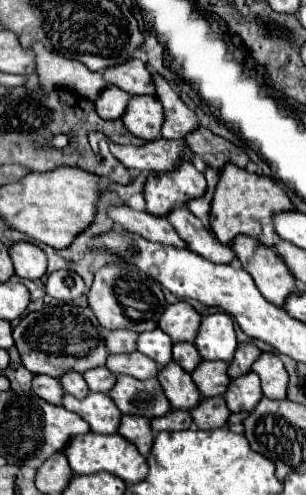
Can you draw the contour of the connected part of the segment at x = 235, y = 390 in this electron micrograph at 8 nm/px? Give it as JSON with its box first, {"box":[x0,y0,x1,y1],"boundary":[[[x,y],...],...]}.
{"box":[224,371,262,413],"boundary":[[[248,371],[246,375],[232,379],[224,399],[226,399],[226,405],[232,413],[252,411],[252,407],[256,407],[258,401],[262,399],[258,375],[254,375],[254,371]]]}

